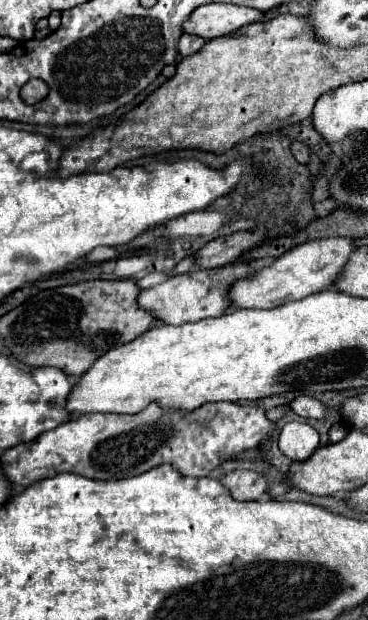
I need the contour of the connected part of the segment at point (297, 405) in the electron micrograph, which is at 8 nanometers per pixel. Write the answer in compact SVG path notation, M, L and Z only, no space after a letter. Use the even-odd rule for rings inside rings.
M301 395L297 399L291 401L291 411L303 419L323 419L325 417L325 407L323 403L319 403L317 399L313 397L307 397L307 395Z

